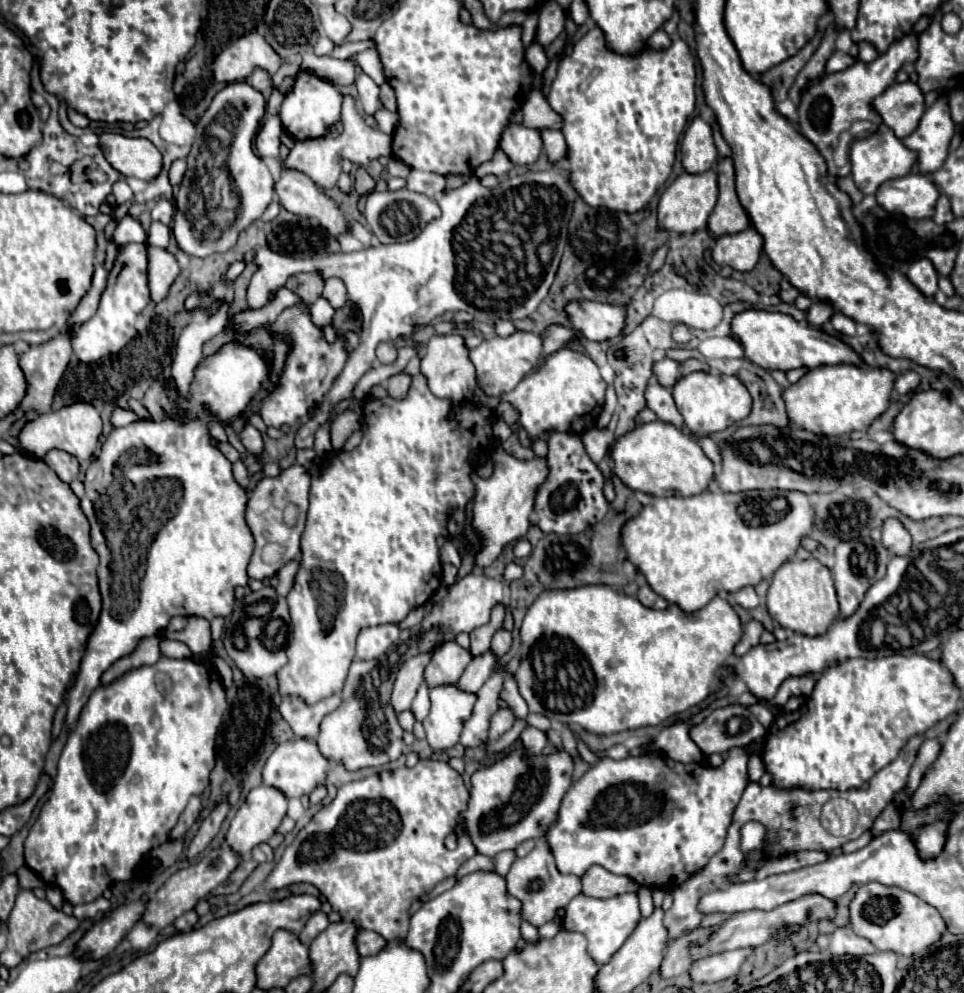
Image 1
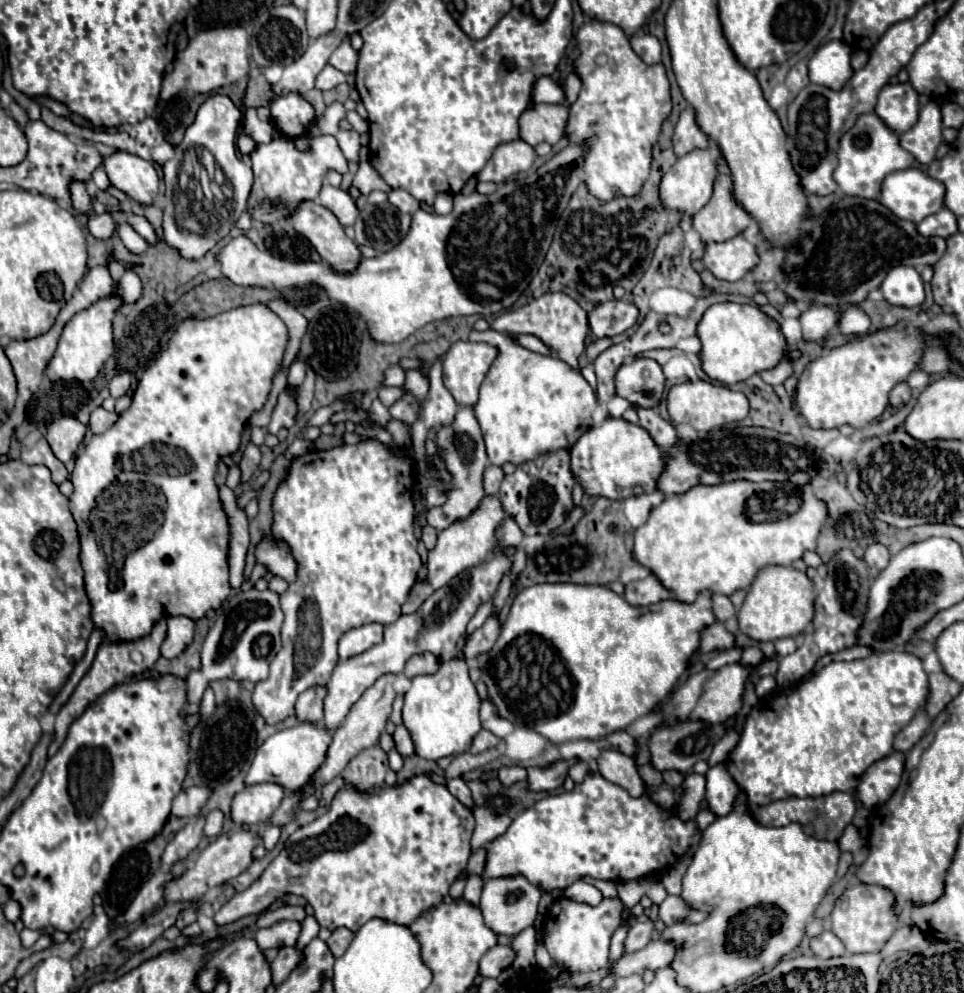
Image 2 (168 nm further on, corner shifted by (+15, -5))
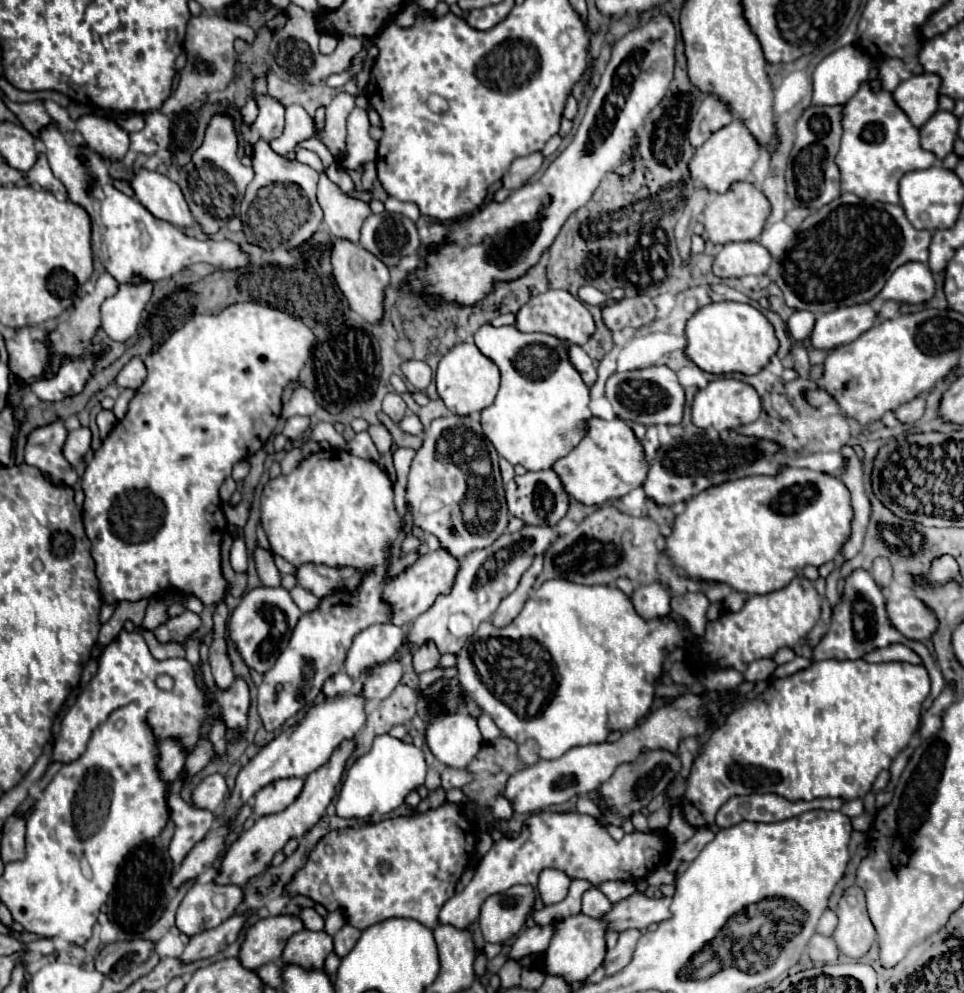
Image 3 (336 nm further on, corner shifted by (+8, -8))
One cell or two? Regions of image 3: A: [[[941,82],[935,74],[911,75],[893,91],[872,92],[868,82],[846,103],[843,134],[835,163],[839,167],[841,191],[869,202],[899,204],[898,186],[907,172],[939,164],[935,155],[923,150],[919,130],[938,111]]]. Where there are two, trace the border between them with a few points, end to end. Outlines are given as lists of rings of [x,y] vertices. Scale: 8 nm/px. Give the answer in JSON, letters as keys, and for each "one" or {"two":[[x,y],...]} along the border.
{"A":{"two":[[892,93],[891,97],[895,104],[917,129]]}}

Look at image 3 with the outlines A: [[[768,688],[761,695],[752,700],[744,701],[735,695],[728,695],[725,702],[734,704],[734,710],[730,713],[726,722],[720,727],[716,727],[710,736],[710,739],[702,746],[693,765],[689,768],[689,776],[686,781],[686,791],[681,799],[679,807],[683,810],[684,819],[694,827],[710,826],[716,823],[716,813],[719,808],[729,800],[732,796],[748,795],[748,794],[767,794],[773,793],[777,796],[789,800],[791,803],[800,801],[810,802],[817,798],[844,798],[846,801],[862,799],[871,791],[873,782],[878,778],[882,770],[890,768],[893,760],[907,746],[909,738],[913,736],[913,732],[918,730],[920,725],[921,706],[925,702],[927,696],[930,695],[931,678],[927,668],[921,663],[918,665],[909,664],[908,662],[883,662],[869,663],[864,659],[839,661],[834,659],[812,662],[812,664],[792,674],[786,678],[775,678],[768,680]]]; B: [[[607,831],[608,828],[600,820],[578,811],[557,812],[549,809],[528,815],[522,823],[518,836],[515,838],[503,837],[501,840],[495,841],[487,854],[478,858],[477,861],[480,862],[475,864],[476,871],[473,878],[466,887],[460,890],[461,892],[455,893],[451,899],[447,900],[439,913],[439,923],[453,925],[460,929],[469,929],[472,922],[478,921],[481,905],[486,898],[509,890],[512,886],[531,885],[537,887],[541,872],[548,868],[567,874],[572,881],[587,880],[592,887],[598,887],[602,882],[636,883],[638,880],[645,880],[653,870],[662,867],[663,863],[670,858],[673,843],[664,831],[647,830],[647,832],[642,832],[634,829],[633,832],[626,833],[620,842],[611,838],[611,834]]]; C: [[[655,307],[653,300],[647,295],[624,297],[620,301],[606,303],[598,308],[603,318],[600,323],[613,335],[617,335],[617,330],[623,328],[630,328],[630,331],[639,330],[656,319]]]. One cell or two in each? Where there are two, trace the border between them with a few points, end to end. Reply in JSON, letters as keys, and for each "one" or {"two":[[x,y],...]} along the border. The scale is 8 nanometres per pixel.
{"A":"one","B":"one","C":"one"}

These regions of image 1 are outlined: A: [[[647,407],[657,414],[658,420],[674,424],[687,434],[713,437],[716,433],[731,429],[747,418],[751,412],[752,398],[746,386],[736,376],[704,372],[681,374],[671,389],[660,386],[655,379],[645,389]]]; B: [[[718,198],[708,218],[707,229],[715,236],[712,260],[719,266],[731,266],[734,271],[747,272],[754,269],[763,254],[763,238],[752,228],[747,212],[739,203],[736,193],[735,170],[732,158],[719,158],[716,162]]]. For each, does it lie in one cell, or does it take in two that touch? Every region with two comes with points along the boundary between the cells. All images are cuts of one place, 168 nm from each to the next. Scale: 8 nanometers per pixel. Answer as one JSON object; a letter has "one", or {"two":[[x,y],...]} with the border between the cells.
{"A":{"two":[[670,389],[675,407],[681,416],[685,429]]},"B":{"two":[[750,226],[734,233],[718,235],[715,238]]}}

